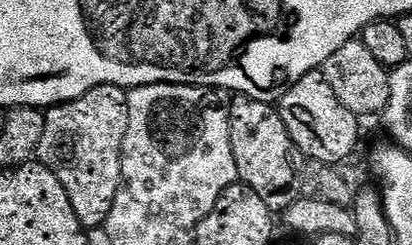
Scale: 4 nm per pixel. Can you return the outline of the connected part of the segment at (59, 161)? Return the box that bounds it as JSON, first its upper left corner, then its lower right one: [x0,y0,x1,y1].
[36,86,128,228]

